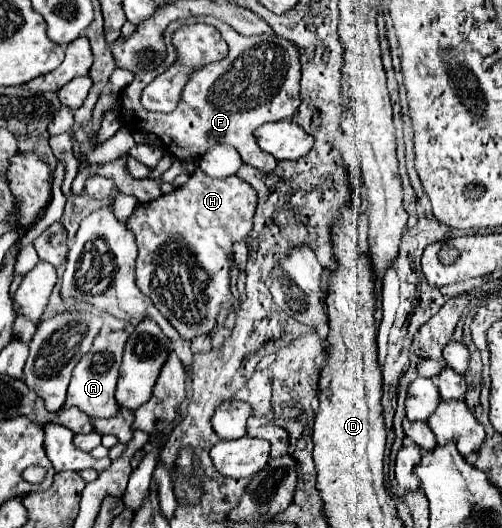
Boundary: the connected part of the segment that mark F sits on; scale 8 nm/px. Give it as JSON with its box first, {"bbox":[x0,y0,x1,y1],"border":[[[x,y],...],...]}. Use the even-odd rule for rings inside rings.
{"bbox":[120,16,300,172],"border":[[[200,16],[200,18],[180,20],[180,22],[173,21],[167,26],[164,40],[168,46],[168,58],[176,56],[176,48],[172,44],[172,32],[176,32],[178,26],[186,26],[192,22],[204,22],[204,24],[212,24],[214,28],[218,28],[218,32],[228,44],[228,56],[204,68],[196,68],[190,74],[190,82],[186,82],[186,88],[182,90],[178,108],[170,114],[148,112],[140,104],[144,86],[152,82],[162,70],[170,68],[170,60],[166,60],[162,68],[154,72],[134,76],[134,80],[120,92],[120,102],[122,102],[120,114],[124,118],[124,124],[130,130],[156,134],[162,140],[164,150],[180,160],[188,160],[188,158],[198,160],[214,144],[230,144],[240,152],[244,164],[250,164],[262,172],[272,172],[276,168],[276,158],[262,152],[256,146],[254,130],[260,124],[290,118],[298,110],[300,106],[300,98],[298,98],[300,52],[298,48],[290,40],[280,38],[274,32],[258,34],[258,36],[242,36],[218,18]]]}

